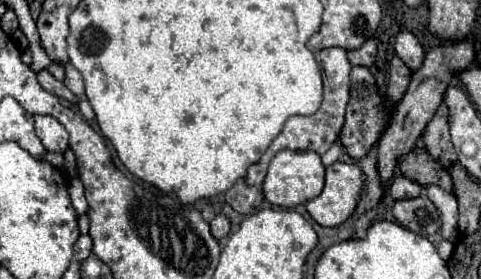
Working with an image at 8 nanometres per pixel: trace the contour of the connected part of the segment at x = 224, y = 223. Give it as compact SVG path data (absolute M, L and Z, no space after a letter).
M217 214L213 220L211 220L211 234L217 238L217 240L223 240L229 236L229 230L231 230L231 224L229 220L223 216L223 214Z

